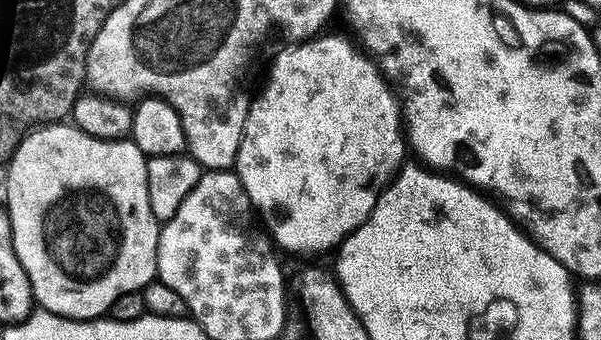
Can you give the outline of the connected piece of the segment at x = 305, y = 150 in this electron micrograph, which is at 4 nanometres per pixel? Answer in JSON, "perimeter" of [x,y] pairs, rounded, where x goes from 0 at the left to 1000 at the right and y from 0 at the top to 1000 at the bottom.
{"perimeter":[[[544,100],[481,132],[451,174],[453,221],[448,224],[439,268],[434,276],[431,268],[419,291],[419,315],[413,321],[403,424],[389,491],[389,509],[398,518],[403,553],[409,553],[409,576],[416,576],[421,609],[436,644],[454,715],[468,738],[481,735],[486,747],[532,747],[537,735],[557,738],[567,712],[576,709],[604,659],[609,635],[616,635],[629,576],[676,476],[672,465],[676,394],[669,379],[669,315],[654,256],[642,238],[641,221],[639,229],[632,221],[631,200],[624,194],[627,185],[611,156],[601,153],[591,132],[586,138],[576,115],[564,112],[559,100]]]}

